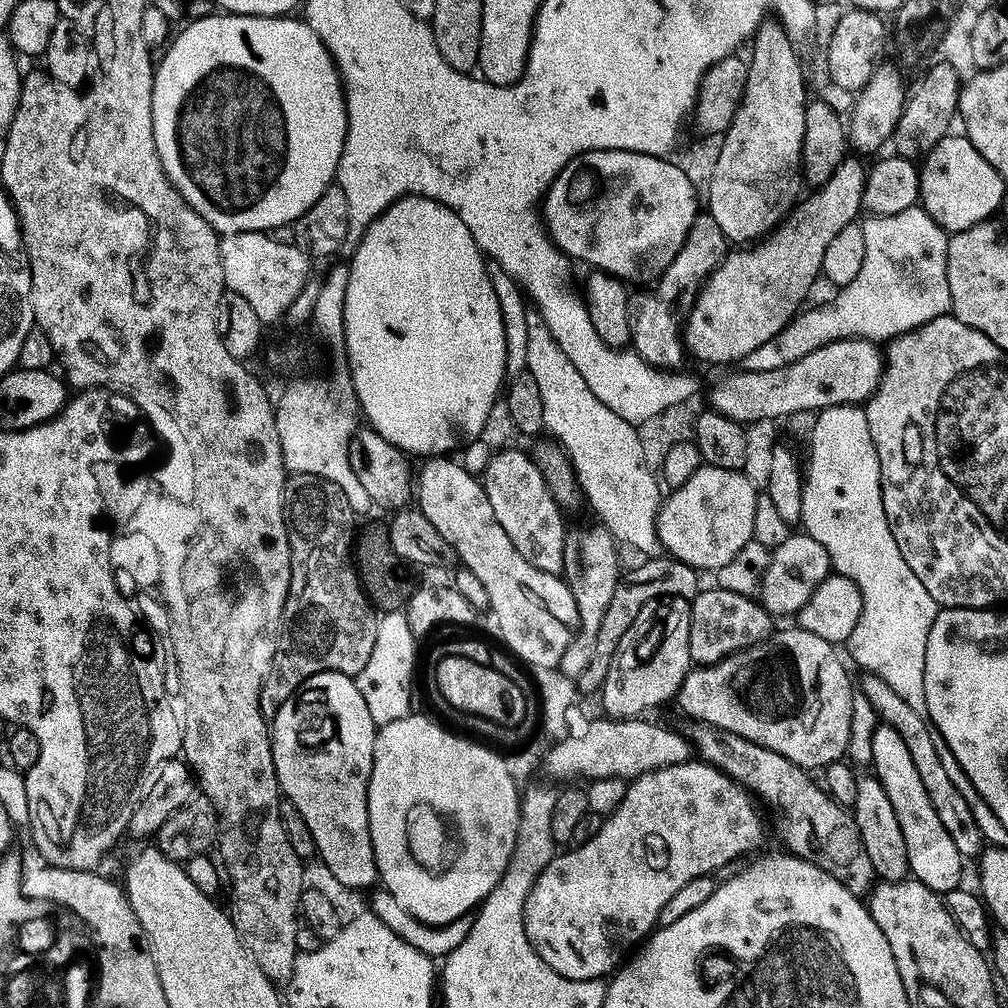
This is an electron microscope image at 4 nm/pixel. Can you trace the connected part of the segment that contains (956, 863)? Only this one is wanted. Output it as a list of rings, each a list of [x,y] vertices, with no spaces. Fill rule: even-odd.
[[[880,726],[873,734],[872,764],[876,767],[874,775],[885,788],[902,828],[911,875],[928,889],[941,894],[961,889],[966,859],[954,846],[954,838],[950,838],[946,826],[942,826],[942,818],[938,818],[938,810],[934,810],[934,802],[930,802],[930,794],[926,794],[926,786],[918,775],[918,766],[914,766],[914,758],[898,730]]]

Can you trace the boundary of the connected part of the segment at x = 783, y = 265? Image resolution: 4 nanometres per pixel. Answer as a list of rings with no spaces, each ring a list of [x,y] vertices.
[[[845,158],[842,166],[838,166],[834,178],[819,185],[813,191],[816,193],[812,197],[809,195],[801,199],[791,215],[771,235],[760,240],[755,246],[733,251],[720,264],[720,269],[712,273],[695,306],[686,317],[684,343],[691,355],[693,352],[698,359],[705,360],[708,364],[739,365],[759,347],[771,339],[777,339],[784,328],[795,320],[805,307],[804,299],[811,294],[816,279],[821,279],[826,250],[830,250],[834,238],[838,238],[838,234],[842,234],[842,230],[846,230],[851,224],[857,223],[865,211],[863,195],[866,194],[869,169],[862,161],[852,159]]]

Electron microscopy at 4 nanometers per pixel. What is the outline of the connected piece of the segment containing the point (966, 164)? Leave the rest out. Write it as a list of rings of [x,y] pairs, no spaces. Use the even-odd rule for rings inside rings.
[[[949,134],[923,161],[920,171],[920,201],[923,209],[949,234],[965,232],[993,219],[1005,204],[1006,181],[978,154],[967,135]]]

